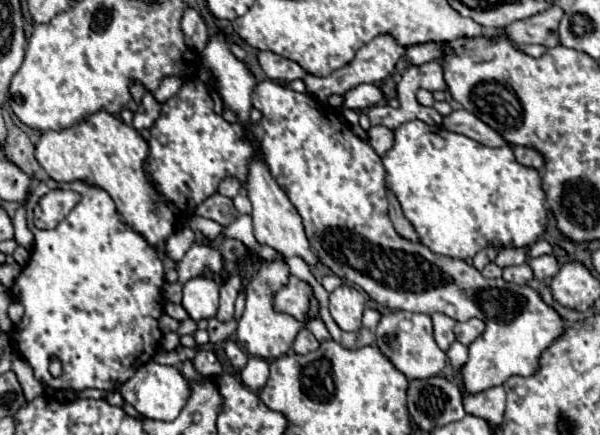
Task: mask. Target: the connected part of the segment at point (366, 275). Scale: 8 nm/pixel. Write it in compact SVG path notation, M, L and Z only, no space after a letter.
M264 80L252 92L252 106L264 114L260 124L252 126L252 134L266 156L266 164L278 182L278 186L288 194L290 202L298 210L304 232L310 240L310 248L316 252L318 260L328 266L342 280L350 280L360 286L372 300L388 310L408 310L434 314L434 310L468 310L470 318L480 318L486 324L486 342L470 344L470 360L462 368L464 386L468 392L476 394L492 386L504 384L510 376L530 376L540 368L540 354L564 334L566 322L560 314L550 308L540 294L528 284L518 286L502 278L484 278L472 264L434 254L420 242L402 238L390 218L386 200L386 170L378 154L356 134L352 134L346 120L334 114L330 106L324 106L310 94L300 94L284 88L280 82Z

